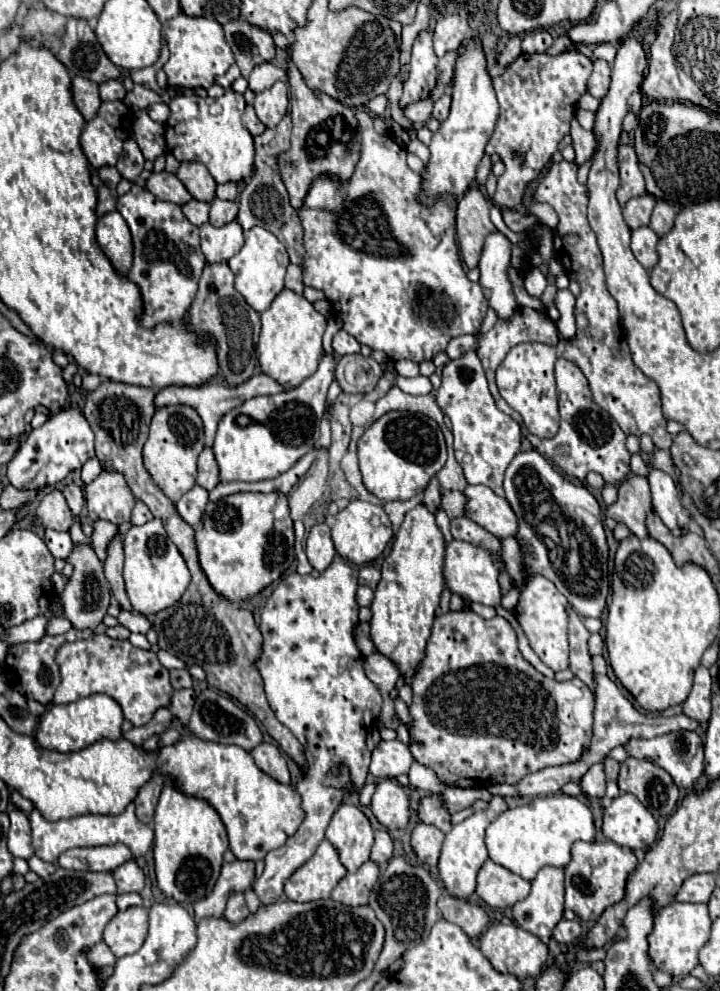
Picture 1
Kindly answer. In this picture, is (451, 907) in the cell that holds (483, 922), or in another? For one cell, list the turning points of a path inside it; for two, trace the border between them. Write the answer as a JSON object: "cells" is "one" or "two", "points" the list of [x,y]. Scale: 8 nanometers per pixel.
{"cells":"one","points":[[477,920]]}

